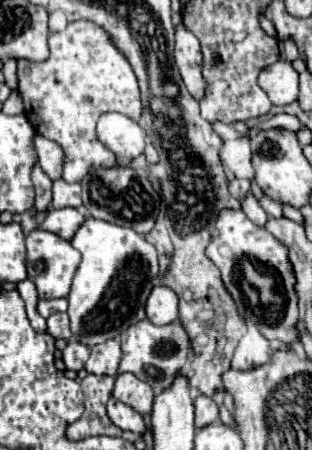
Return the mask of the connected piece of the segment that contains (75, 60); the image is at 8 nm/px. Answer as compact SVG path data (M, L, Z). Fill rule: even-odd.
M74 21L68 23L62 33L52 33L50 57L44 63L18 59L18 79L18 91L36 133L56 141L64 149L64 181L82 181L94 167L116 165L114 153L98 141L98 117L108 111L118 111L138 121L142 115L142 101L130 61L126 61L126 55L100 25L94 25L94 21Z

